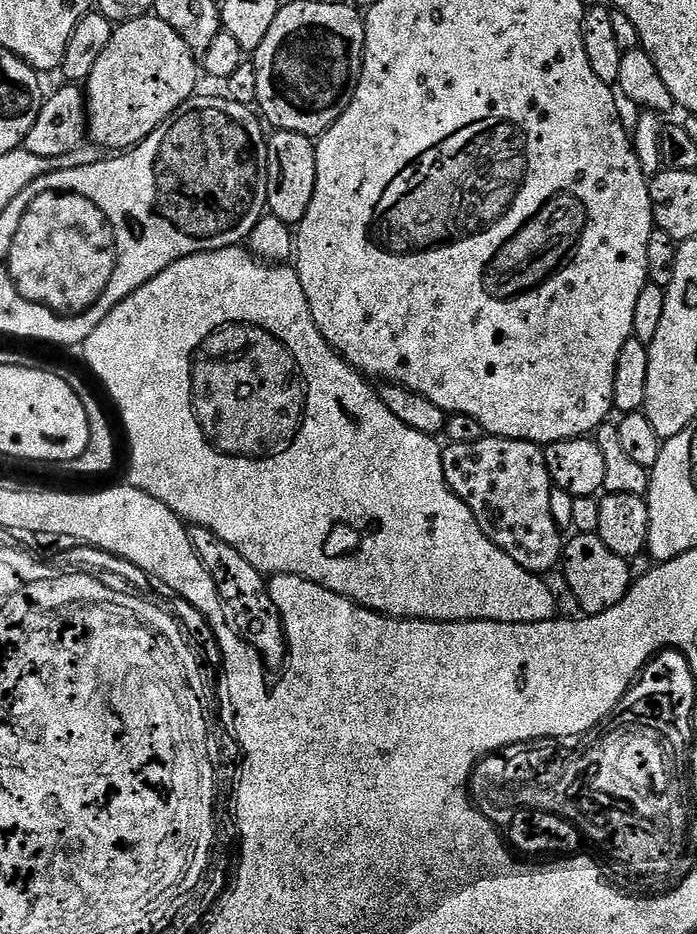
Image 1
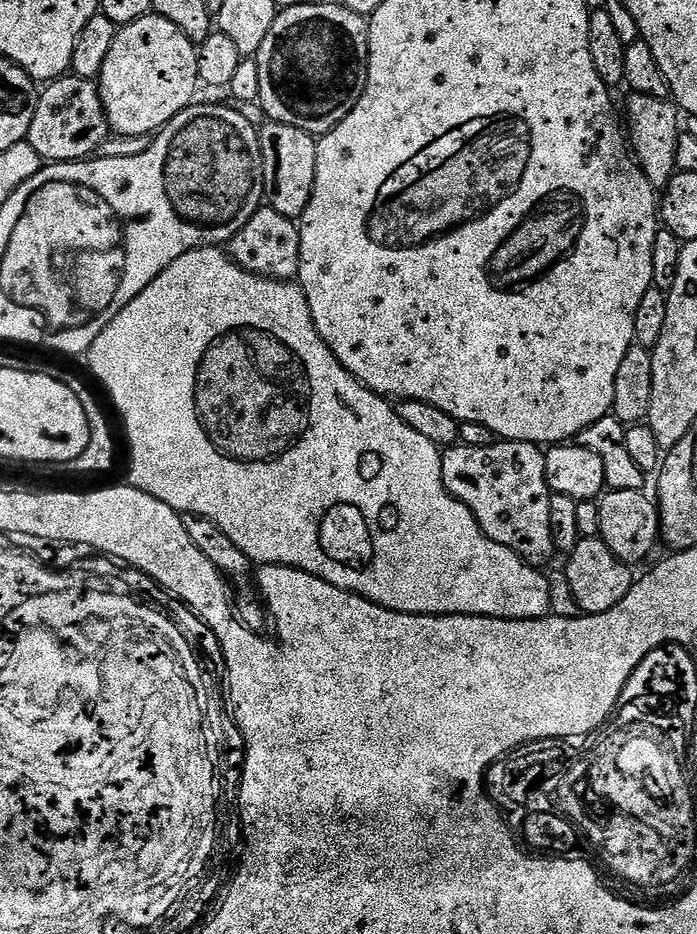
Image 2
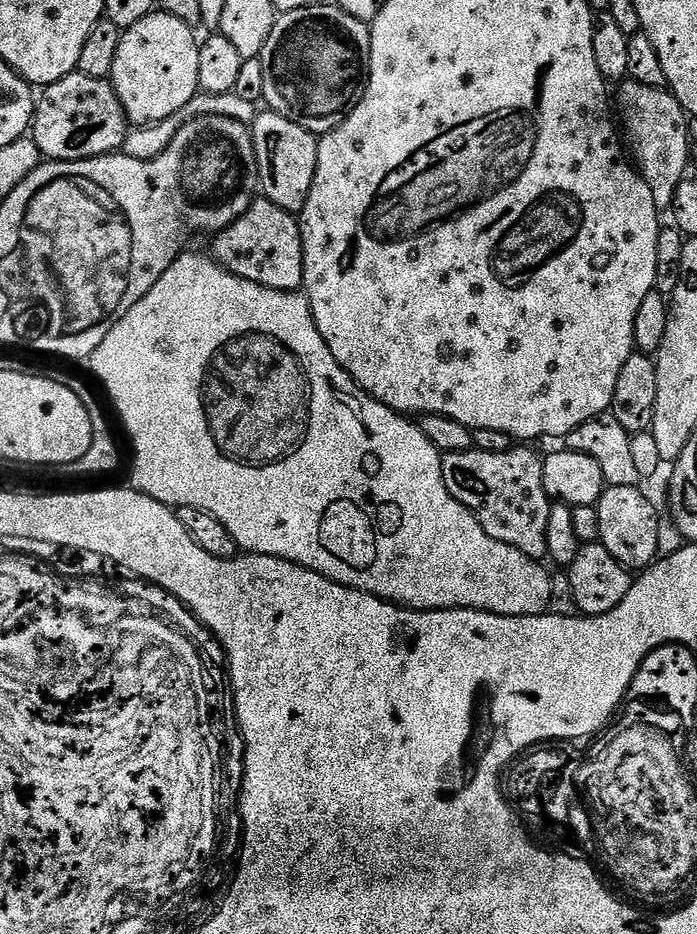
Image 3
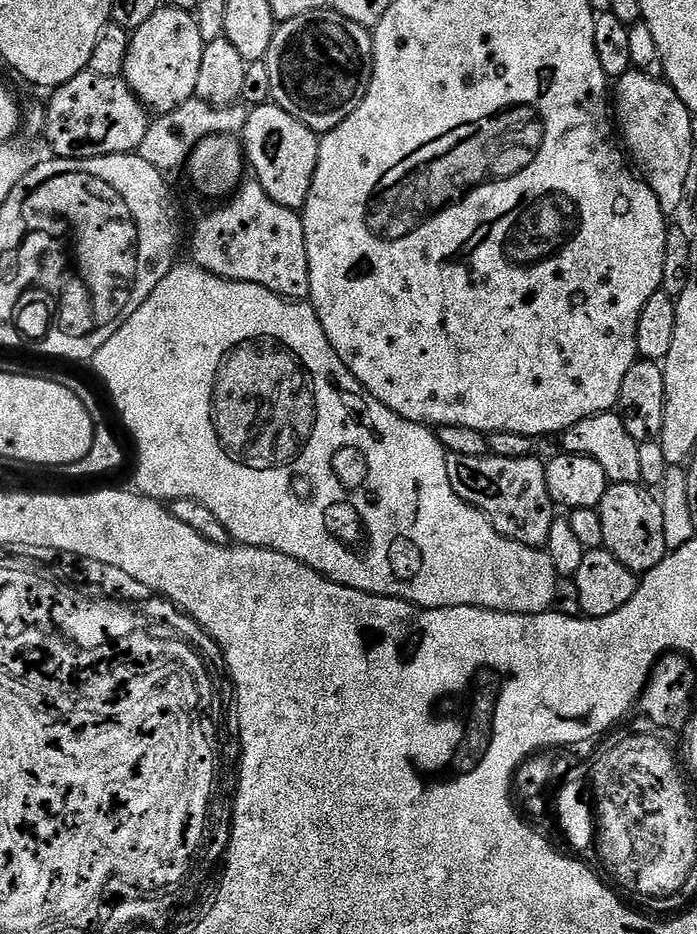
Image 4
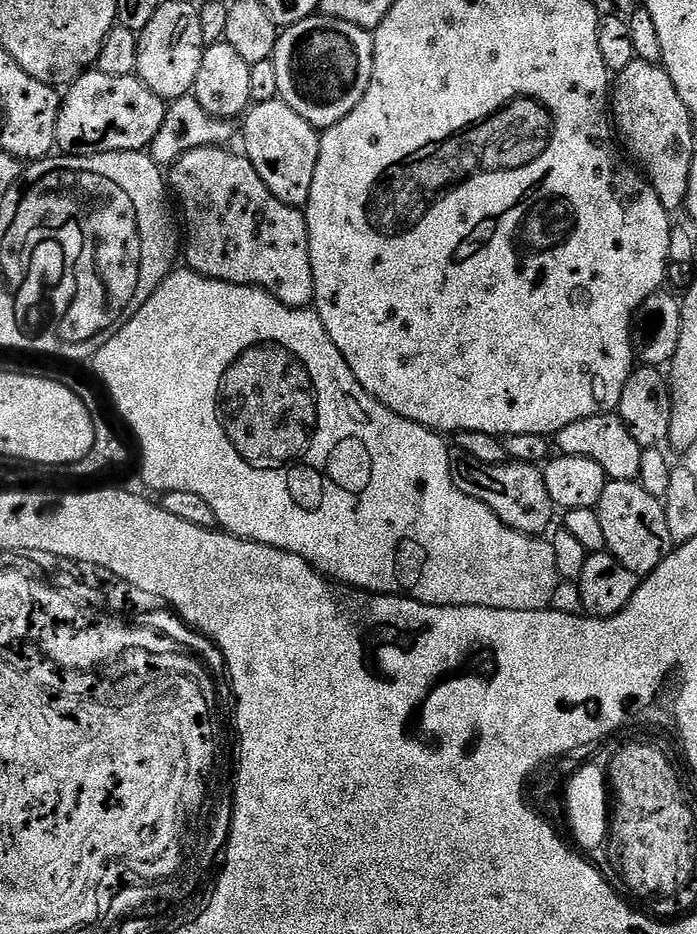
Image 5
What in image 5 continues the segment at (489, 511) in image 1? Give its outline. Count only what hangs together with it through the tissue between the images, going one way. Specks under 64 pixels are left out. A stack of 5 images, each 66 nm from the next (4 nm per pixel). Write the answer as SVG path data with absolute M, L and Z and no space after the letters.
M455 446L449 449L448 457L450 458L450 478L454 478L454 486L458 486L462 494L470 494L470 498L478 498L478 502L490 506L490 510L494 510L494 514L498 514L498 518L502 518L502 522L510 526L510 530L518 530L533 538L545 535L544 531L552 524L554 505L550 498L550 490L546 490L546 478L537 465L515 462L488 465Z

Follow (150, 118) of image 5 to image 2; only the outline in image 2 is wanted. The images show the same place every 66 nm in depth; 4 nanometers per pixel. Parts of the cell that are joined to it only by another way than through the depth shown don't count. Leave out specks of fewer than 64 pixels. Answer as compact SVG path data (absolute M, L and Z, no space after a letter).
M65 74L43 85L36 101L34 122L30 122L27 142L44 162L87 160L109 136L108 119L96 80Z

